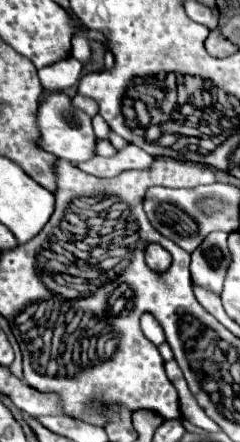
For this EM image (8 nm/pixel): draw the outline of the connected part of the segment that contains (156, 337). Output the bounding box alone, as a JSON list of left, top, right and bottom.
[141,313,165,345]

